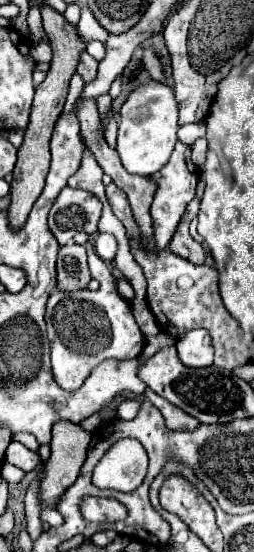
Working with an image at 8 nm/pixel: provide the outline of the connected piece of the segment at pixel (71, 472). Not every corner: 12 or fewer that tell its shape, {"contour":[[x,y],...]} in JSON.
{"contour":[[53,426],[51,458],[39,486],[41,508],[55,508],[77,480],[91,434]]}

